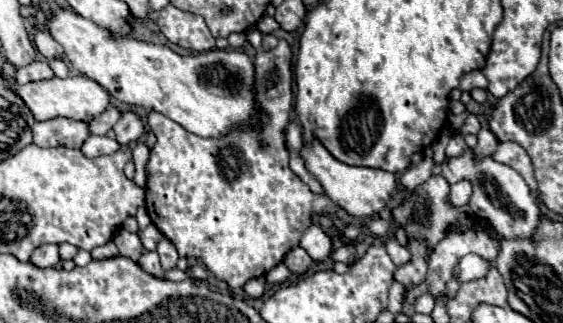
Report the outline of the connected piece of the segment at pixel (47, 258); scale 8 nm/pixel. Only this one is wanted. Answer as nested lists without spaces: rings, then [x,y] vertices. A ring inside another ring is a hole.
[[[42,245],[38,249],[34,249],[30,263],[34,263],[36,267],[56,267],[60,263],[60,255],[58,255],[58,245]]]

